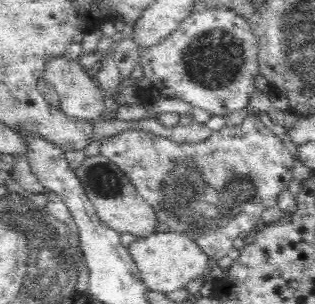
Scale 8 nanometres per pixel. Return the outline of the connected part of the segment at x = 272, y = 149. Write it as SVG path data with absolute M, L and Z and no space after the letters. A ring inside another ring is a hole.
M251 113L247 118L244 118L244 122L239 126L225 126L219 132L212 132L208 140L204 142L198 142L198 144L186 144L178 143L157 136L147 131L143 131L136 128L130 128L124 130L124 132L116 133L115 136L102 138L100 141L100 155L104 156L110 162L114 162L118 168L122 169L122 172L131 180L131 183L136 187L138 194L147 200L152 206L152 209L158 214L159 223L164 223L169 227L170 231L185 232L188 236L192 236L198 244L201 245L202 250L211 259L220 259L228 257L228 252L232 250L234 240L239 236L246 236L252 229L256 228L257 222L261 220L261 215L268 210L268 208L276 207L277 200L281 192L288 191L288 184L292 182L292 170L294 170L294 156L291 156L290 152L285 147L285 144L274 134L270 128L266 127L258 116Z

